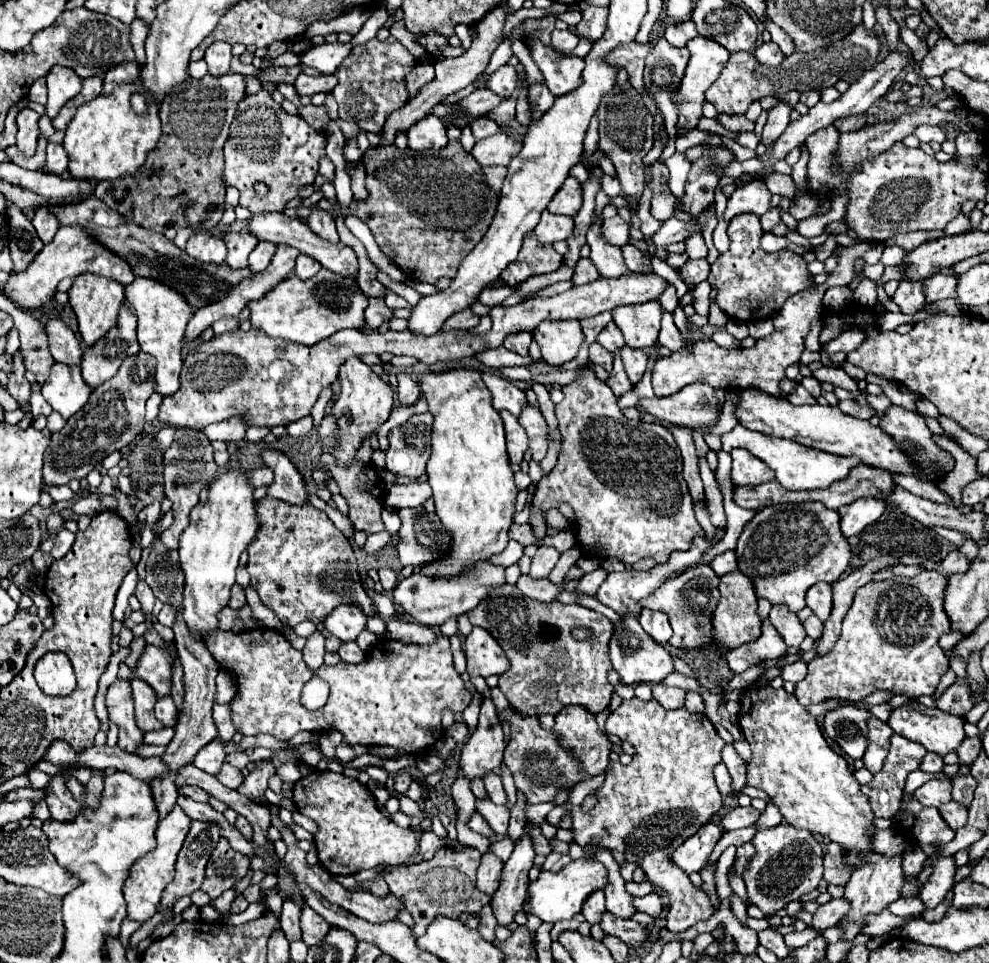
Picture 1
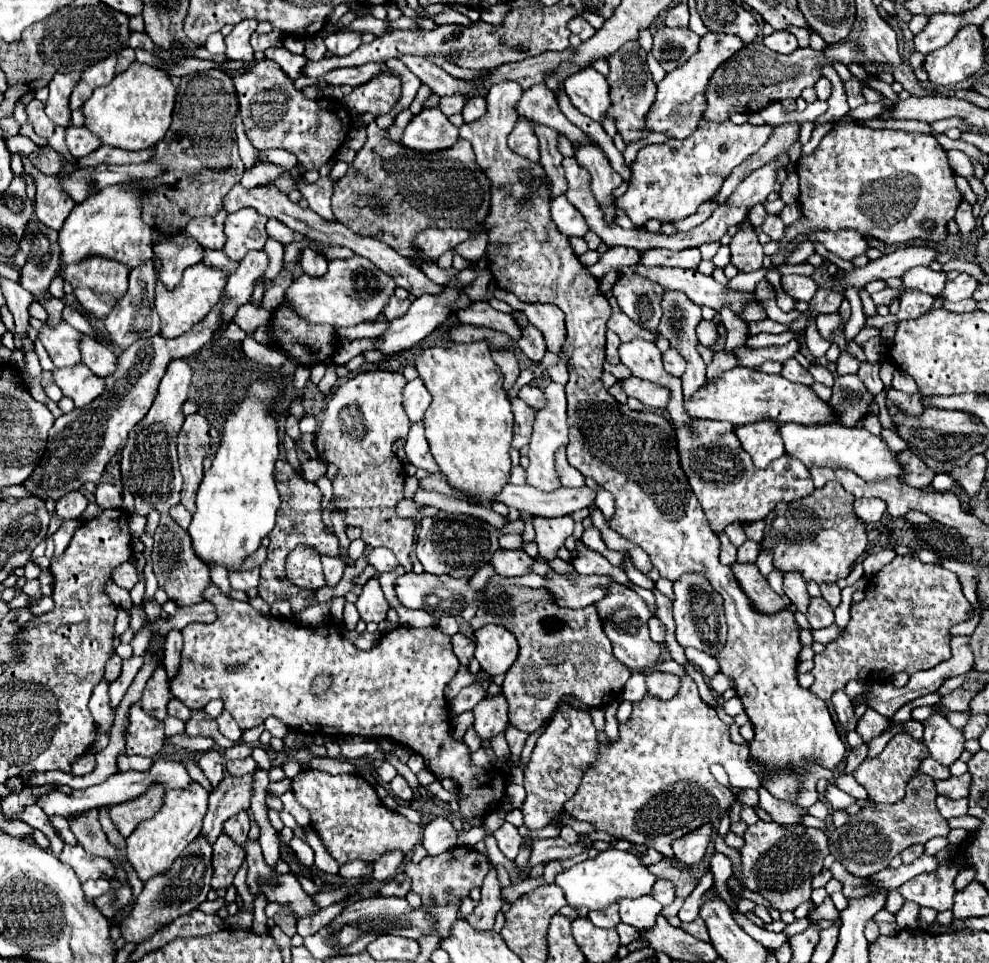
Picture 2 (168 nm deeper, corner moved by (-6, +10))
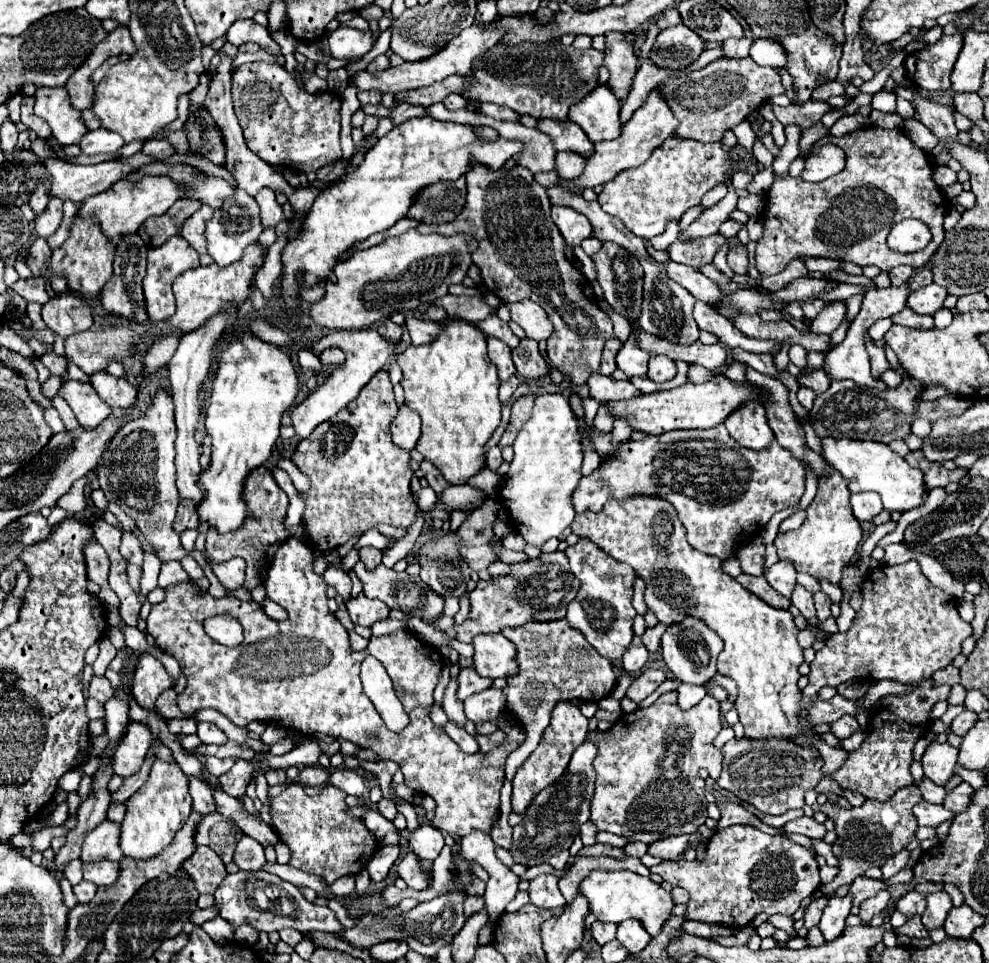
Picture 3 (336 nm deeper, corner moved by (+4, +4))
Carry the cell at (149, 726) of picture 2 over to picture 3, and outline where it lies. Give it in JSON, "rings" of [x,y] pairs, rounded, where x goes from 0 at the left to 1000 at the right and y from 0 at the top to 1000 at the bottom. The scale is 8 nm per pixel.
{"rings":[[[131,749],[129,761],[125,763],[121,776],[115,782],[115,803],[129,807],[138,803],[146,790],[148,780],[154,774],[154,759],[150,753]]]}

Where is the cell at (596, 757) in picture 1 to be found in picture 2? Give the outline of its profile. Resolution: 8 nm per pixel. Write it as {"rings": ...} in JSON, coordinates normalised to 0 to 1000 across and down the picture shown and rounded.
{"rings":[[[566,734],[558,751],[542,769],[538,786],[530,796],[532,832],[528,836],[528,844],[532,859],[544,861],[554,857],[554,853],[568,840],[572,830],[576,830],[576,826],[580,826],[584,819],[588,803],[603,788],[603,778],[605,767],[597,740],[580,734]]]}

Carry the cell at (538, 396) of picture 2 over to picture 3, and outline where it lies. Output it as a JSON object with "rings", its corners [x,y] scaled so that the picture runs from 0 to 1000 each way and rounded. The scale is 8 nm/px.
{"rings":[[[518,389],[514,396],[506,398],[506,416],[514,418],[518,414],[518,410],[520,410],[520,406],[522,406],[524,400],[526,400],[526,394],[522,389]]]}

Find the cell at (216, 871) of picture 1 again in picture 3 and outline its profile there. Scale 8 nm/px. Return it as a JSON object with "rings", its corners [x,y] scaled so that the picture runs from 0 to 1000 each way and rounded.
{"rings":[[[208,877],[200,880],[198,886],[190,894],[186,894],[184,900],[198,915],[198,923],[202,927],[216,927],[218,919],[222,919],[222,915],[231,909],[220,886]]]}

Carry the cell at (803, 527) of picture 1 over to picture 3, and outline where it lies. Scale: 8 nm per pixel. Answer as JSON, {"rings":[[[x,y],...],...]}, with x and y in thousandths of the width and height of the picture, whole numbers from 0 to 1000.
{"rings":[[[839,491],[835,499],[827,504],[827,512],[823,520],[815,529],[815,539],[805,551],[787,553],[783,560],[783,568],[787,570],[787,578],[791,583],[801,583],[805,593],[817,595],[821,599],[837,601],[841,607],[849,607],[853,589],[863,580],[868,566],[872,562],[872,549],[866,541],[861,526],[859,526],[859,512],[857,504],[853,504],[853,497],[849,491]]]}

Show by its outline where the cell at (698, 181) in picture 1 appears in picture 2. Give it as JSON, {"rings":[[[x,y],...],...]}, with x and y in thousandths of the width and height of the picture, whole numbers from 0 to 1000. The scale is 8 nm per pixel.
{"rings":[[[710,126],[706,128],[702,140],[690,146],[675,144],[673,148],[655,151],[647,155],[639,167],[639,186],[635,188],[633,200],[623,207],[623,213],[645,236],[653,234],[657,227],[665,227],[667,232],[694,227],[702,223],[714,207],[726,200],[726,194],[730,194],[734,188],[734,182],[738,182],[738,178],[760,159],[764,159],[777,146],[779,138],[779,130],[760,132],[758,128],[742,130],[740,126]]]}

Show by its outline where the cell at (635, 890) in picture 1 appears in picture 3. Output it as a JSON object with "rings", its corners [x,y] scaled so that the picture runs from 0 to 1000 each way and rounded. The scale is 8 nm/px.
{"rings":[[[740,857],[736,861],[728,861],[726,865],[722,865],[716,873],[714,892],[710,896],[694,892],[669,894],[667,898],[657,900],[657,904],[665,907],[679,921],[690,921],[698,927],[698,936],[694,940],[694,954],[710,958],[728,958],[728,961],[732,958],[738,965],[748,965],[756,961],[760,952],[766,948],[801,950],[809,942],[809,936],[819,931],[829,919],[825,886],[821,882],[801,875],[791,867],[770,865],[768,861],[758,857]]]}

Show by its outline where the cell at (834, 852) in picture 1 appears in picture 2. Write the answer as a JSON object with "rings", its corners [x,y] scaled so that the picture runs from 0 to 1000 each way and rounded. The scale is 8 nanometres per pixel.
{"rings":[[[926,803],[918,817],[916,828],[904,836],[892,836],[892,834],[880,834],[876,838],[870,838],[868,846],[861,846],[857,855],[843,861],[839,867],[839,886],[853,898],[853,902],[859,909],[866,911],[878,911],[882,907],[888,907],[898,900],[898,896],[910,888],[916,880],[926,875],[936,875],[942,869],[959,867],[961,859],[959,853],[952,850],[952,846],[946,840],[946,821],[944,821],[944,809],[940,809],[934,803]]]}

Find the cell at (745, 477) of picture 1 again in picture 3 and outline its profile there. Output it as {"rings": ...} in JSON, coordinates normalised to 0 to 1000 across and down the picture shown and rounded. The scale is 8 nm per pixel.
{"rings":[[[752,421],[752,425],[748,425],[748,429],[740,429],[732,441],[746,462],[760,468],[770,468],[783,458],[770,421]]]}

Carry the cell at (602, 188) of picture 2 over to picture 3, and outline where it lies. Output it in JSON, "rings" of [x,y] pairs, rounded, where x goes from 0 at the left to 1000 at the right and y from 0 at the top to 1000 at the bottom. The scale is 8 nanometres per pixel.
{"rings":[[[558,124],[544,126],[544,134],[556,140],[558,151],[564,157],[580,157],[588,161],[590,165],[597,165],[601,159],[601,148],[595,146],[595,142],[584,134],[584,130],[574,124],[572,126],[558,126]]]}

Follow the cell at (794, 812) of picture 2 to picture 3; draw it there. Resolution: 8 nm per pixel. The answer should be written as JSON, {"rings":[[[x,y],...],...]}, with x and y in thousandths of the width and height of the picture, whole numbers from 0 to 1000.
{"rings":[[[809,848],[809,850],[803,850],[803,853],[797,853],[793,857],[793,861],[797,865],[809,865],[809,867],[815,867],[819,871],[831,871],[833,865],[835,865],[835,859],[827,853],[823,853],[821,848]]]}

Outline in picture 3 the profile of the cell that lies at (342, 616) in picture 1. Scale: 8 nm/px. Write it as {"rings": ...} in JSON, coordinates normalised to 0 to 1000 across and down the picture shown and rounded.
{"rings":[[[364,616],[362,620],[356,620],[354,624],[350,624],[354,643],[358,649],[366,649],[366,651],[374,651],[380,645],[386,645],[392,641],[394,632],[382,624],[382,622],[372,622],[368,616]]]}

